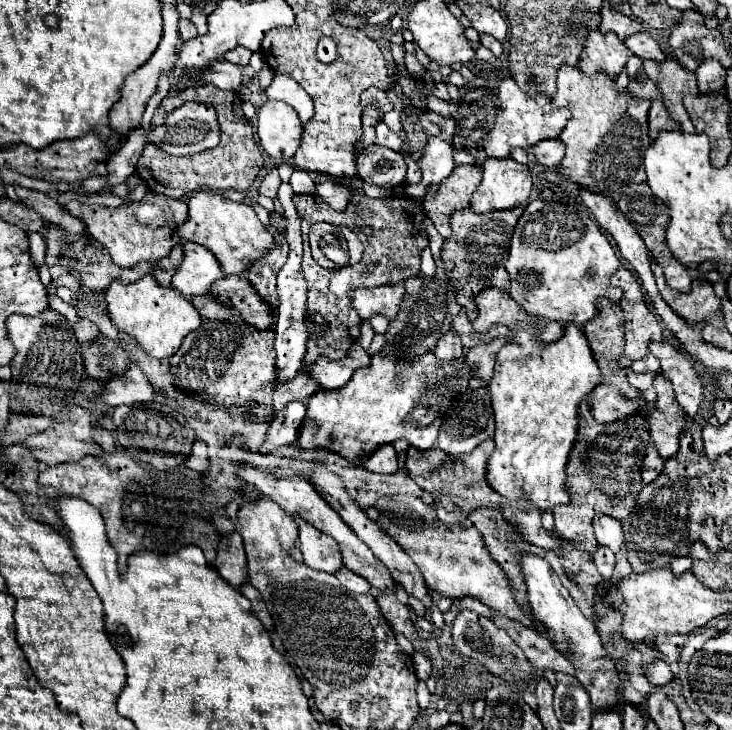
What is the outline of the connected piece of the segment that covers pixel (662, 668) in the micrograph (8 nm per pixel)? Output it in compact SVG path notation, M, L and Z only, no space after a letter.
M653 659L653 663L647 665L645 673L647 673L645 675L647 681L655 687L661 687L673 679L673 669L665 661L659 661L659 659Z

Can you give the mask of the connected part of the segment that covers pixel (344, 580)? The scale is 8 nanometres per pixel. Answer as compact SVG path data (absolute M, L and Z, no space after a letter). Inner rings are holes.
M345 565L335 573L335 577L341 581L341 585L343 585L345 589L349 589L349 591L353 591L353 593L369 593L369 587L371 587L371 585L369 585L361 575L349 571Z

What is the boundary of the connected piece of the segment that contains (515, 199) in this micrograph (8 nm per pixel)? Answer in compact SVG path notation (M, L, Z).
M487 157L483 161L483 181L471 197L471 209L477 213L487 213L527 205L531 187L533 181L527 165L517 163L511 157Z

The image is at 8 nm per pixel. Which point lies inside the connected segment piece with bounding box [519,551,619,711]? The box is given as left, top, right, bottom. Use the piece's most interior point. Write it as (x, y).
(573, 634)

